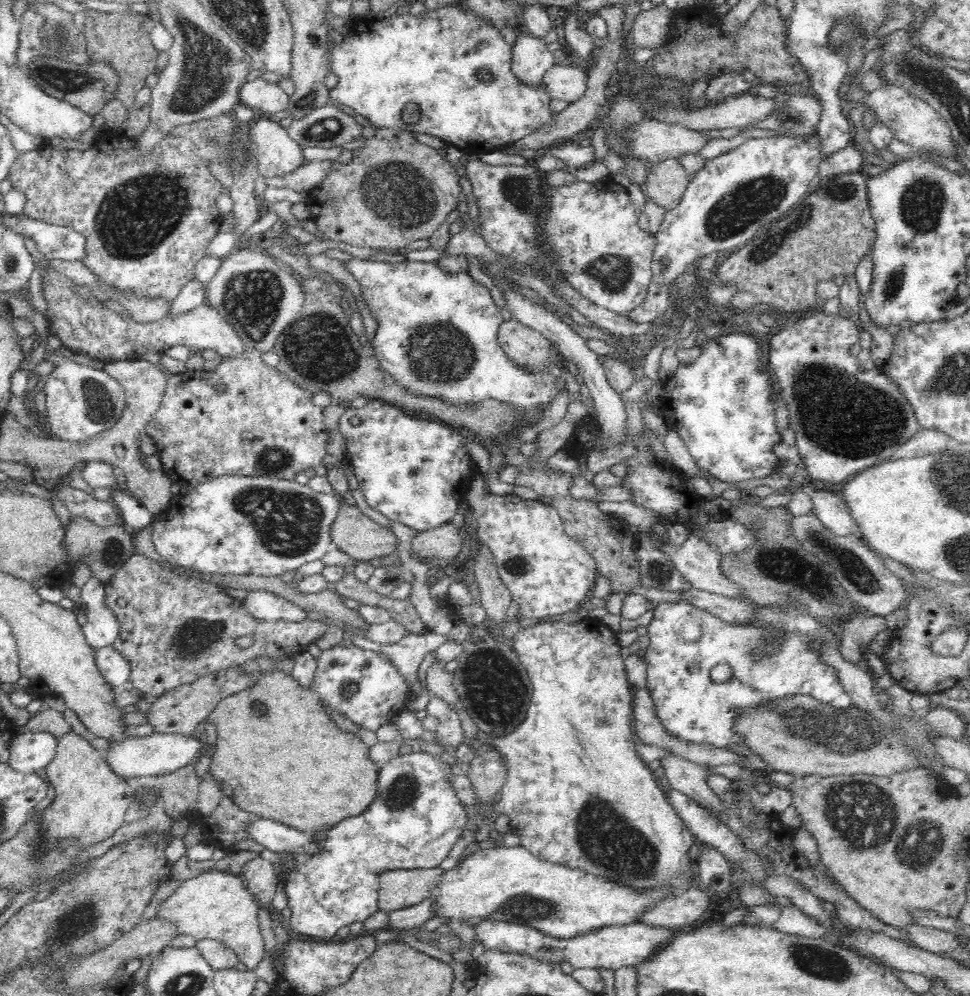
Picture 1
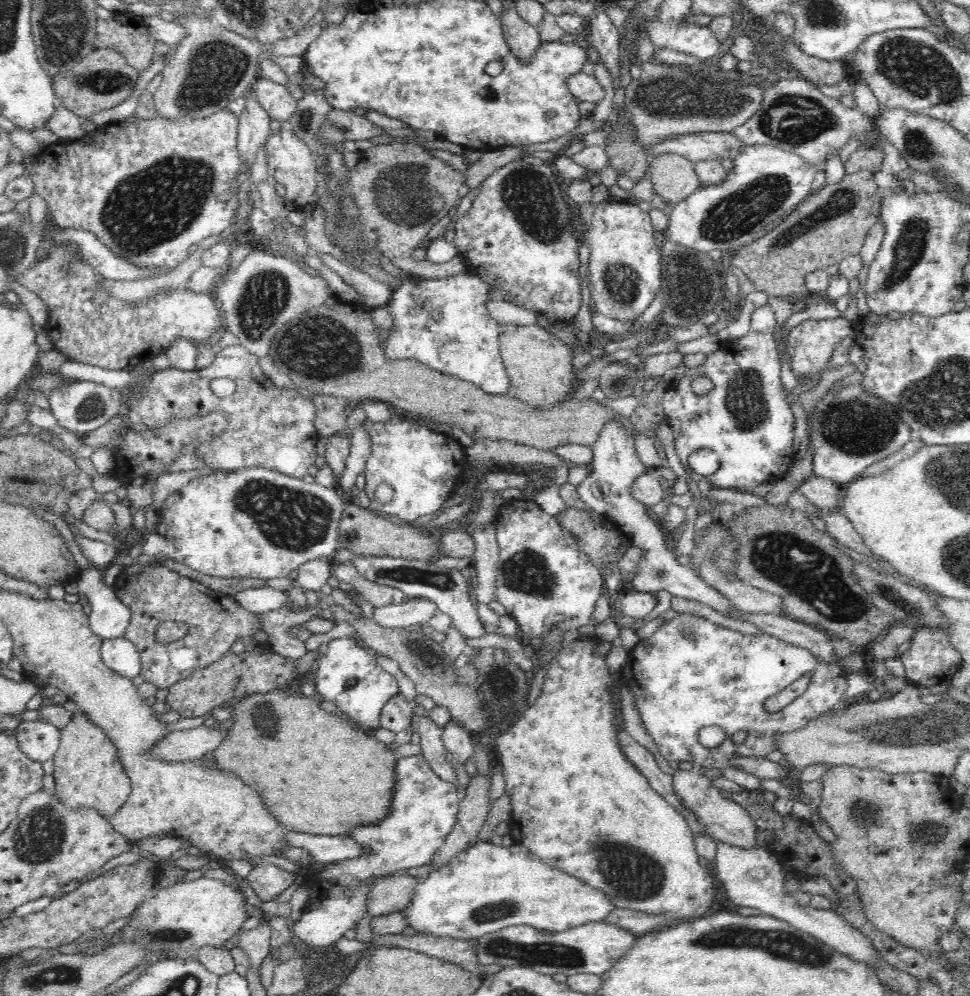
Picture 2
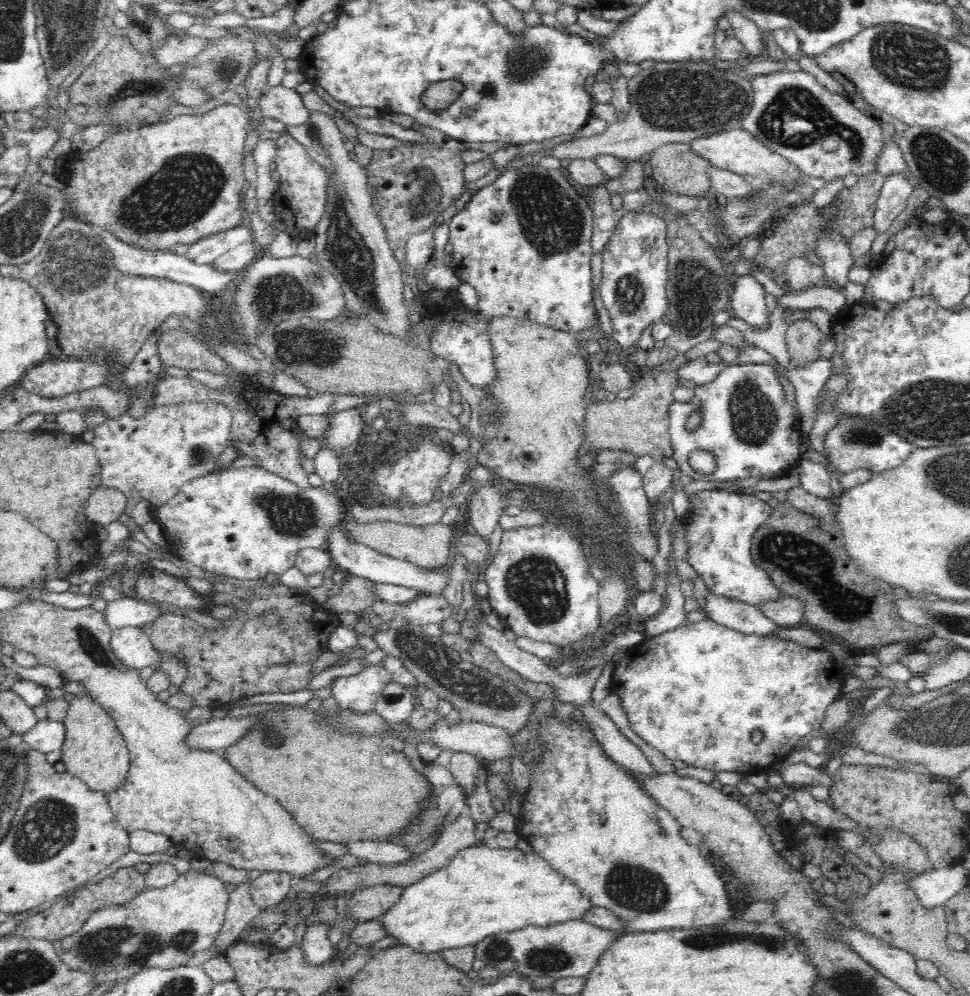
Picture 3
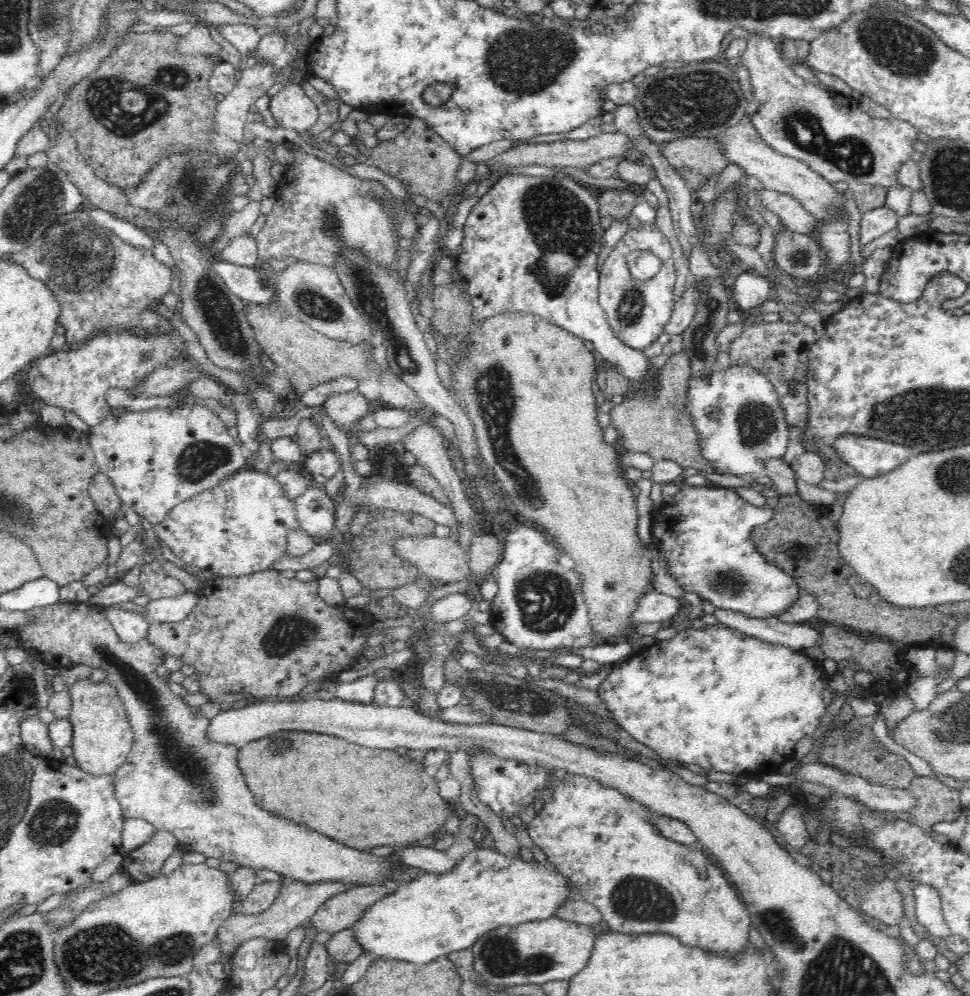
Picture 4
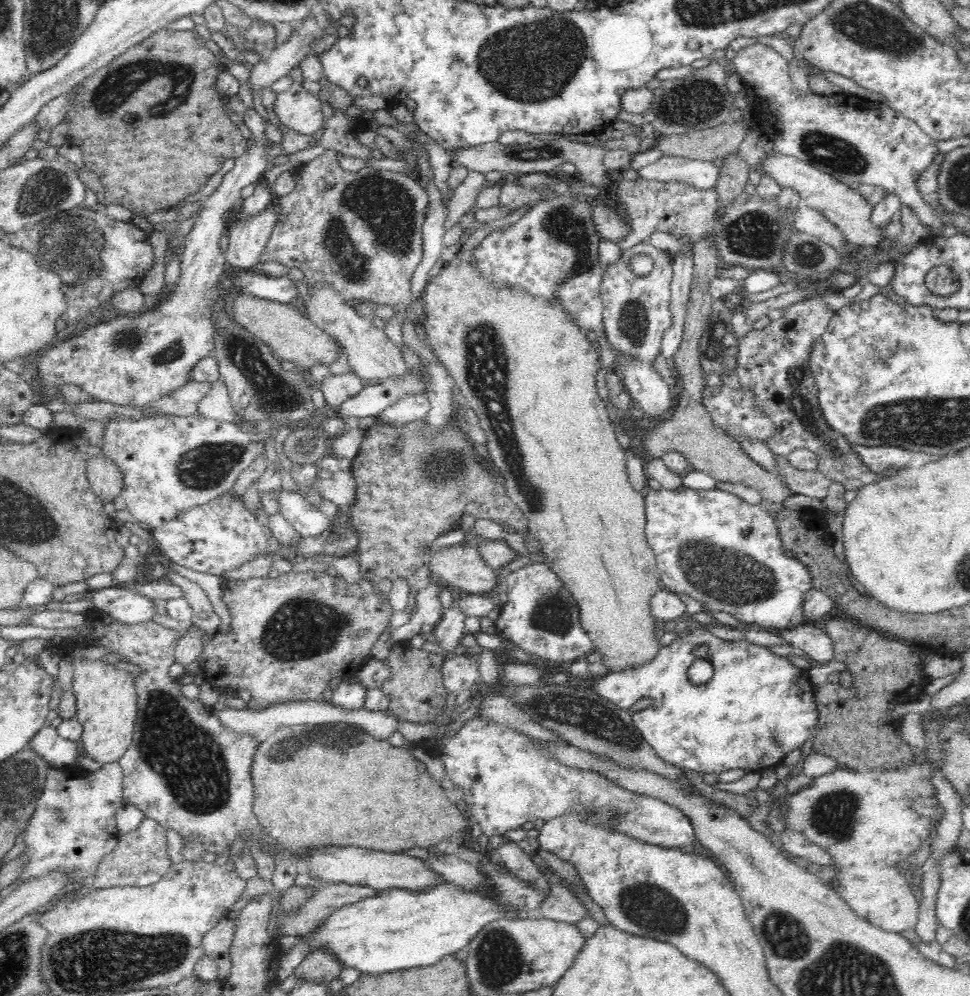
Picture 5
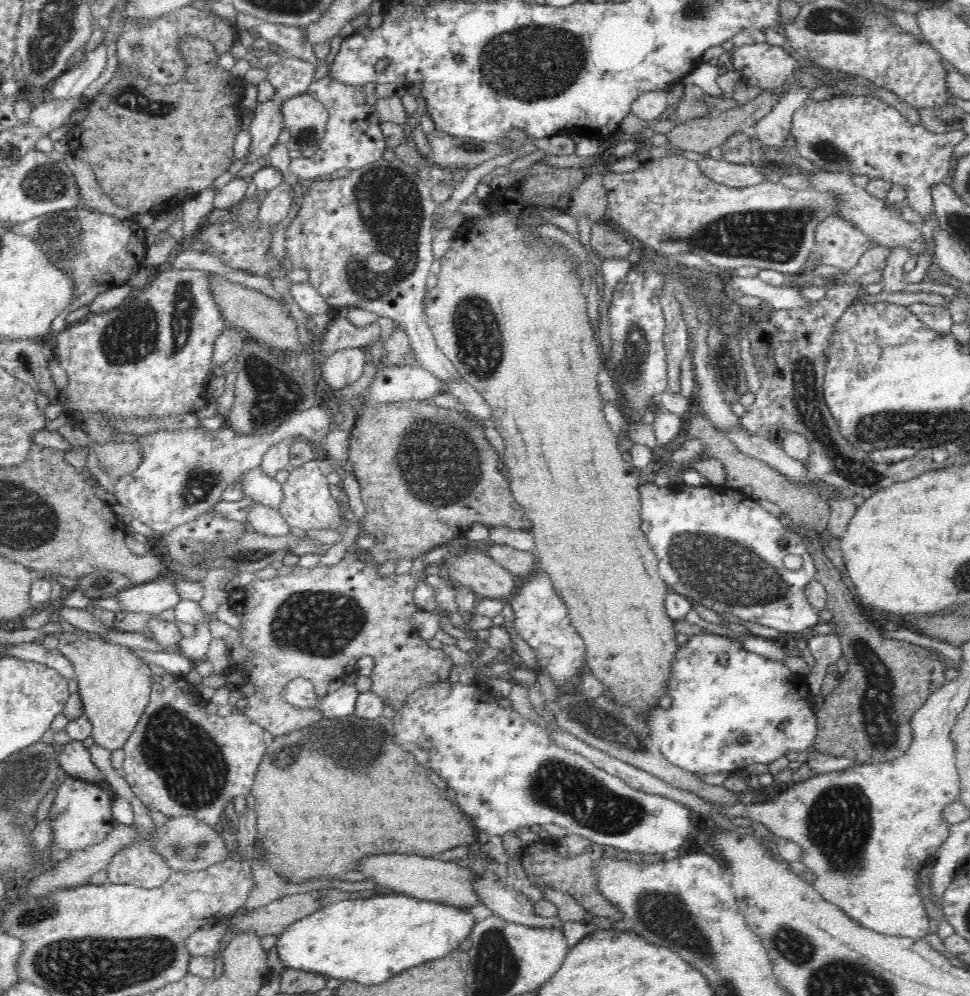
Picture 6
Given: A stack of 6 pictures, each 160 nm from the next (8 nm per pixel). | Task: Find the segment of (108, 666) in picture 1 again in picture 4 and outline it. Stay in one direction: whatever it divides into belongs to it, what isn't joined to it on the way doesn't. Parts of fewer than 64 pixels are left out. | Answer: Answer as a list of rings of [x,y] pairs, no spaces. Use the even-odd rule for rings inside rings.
[[[116,603],[102,606],[107,612],[108,620],[123,642],[134,644],[148,634],[151,621],[144,616],[144,613],[124,610],[122,606],[116,606]]]

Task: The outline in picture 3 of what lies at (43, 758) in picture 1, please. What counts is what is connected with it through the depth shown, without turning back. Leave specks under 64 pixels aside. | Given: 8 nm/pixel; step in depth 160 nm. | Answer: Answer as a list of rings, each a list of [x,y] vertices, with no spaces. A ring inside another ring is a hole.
[[[42,720],[36,724],[28,734],[22,736],[26,747],[39,750],[43,753],[61,750],[66,738],[64,723],[52,720]]]

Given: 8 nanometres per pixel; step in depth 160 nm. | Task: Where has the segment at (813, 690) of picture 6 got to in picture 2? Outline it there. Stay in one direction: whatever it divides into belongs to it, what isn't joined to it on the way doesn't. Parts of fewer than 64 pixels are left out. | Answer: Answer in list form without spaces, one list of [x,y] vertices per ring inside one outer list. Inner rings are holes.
[[[608,423],[600,432],[600,438],[596,445],[592,446],[592,451],[593,472],[583,479],[576,489],[582,500],[598,514],[601,514],[607,522],[613,524],[619,534],[631,546],[636,546],[638,550],[642,550],[639,562],[636,565],[632,590],[651,593],[666,590],[672,596],[681,596],[710,606],[724,616],[740,621],[744,620],[742,611],[732,604],[730,599],[724,596],[724,593],[716,590],[716,587],[708,585],[690,566],[684,567],[678,563],[674,553],[668,550],[668,546],[666,546],[666,535],[663,533],[663,527],[650,514],[648,505],[634,497],[632,486],[634,486],[636,478],[646,470],[638,458],[634,440],[627,436],[619,424]]]

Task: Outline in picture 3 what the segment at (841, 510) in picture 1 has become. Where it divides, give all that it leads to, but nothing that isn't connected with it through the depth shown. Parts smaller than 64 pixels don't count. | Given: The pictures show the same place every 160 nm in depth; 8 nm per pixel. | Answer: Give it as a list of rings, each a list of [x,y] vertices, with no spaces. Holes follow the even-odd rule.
[[[800,458],[793,468],[798,472],[800,484],[806,491],[820,498],[832,498],[830,474],[825,466]]]

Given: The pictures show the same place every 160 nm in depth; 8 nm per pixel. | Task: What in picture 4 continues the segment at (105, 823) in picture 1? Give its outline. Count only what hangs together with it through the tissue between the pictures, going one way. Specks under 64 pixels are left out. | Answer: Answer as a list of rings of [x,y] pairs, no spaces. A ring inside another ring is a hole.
[[[90,678],[76,680],[70,688],[72,711],[69,720],[74,727],[71,746],[84,773],[94,776],[115,774],[130,754],[134,731],[122,695],[111,681],[94,682]]]

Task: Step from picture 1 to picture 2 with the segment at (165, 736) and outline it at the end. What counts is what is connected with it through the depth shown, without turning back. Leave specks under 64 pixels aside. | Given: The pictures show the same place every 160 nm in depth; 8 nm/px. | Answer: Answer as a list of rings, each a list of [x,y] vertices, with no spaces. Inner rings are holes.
[[[208,724],[190,730],[172,731],[160,740],[154,754],[167,761],[202,759],[204,754],[213,754],[226,736],[228,731],[209,727]]]

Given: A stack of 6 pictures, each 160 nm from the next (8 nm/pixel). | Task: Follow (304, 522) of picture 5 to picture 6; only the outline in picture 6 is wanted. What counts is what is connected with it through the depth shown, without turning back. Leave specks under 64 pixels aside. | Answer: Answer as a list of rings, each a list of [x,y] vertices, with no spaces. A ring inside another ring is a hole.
[[[256,465],[246,474],[240,474],[239,487],[244,497],[251,498],[266,506],[277,508],[283,499],[282,483],[264,471],[262,465]]]

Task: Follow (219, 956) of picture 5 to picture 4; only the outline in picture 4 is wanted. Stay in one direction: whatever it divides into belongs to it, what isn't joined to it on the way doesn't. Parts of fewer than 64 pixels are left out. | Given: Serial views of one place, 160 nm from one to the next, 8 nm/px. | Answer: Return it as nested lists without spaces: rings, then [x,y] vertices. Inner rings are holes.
[[[301,880],[284,881],[278,887],[278,894],[272,906],[262,912],[262,914],[244,914],[240,911],[232,913],[224,923],[220,925],[217,933],[215,934],[215,942],[220,953],[220,964],[222,964],[226,980],[232,974],[232,954],[235,950],[248,938],[264,937],[273,940],[277,943],[282,943],[282,940],[298,926],[304,926],[305,923],[313,916],[318,910],[318,907],[328,897],[334,896],[337,892],[349,889],[351,884],[342,884],[340,882],[322,881],[305,883]]]

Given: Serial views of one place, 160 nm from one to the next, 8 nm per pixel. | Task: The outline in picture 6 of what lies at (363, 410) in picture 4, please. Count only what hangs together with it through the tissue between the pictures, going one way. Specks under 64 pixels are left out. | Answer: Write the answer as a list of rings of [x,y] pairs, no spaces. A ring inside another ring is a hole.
[[[367,346],[341,348],[319,362],[317,376],[321,376],[332,391],[338,392],[362,376],[368,359]]]

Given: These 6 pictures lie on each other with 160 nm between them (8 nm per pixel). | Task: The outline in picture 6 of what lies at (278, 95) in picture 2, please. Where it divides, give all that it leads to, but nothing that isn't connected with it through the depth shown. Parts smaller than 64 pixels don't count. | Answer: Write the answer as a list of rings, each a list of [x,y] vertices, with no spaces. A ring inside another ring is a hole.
[[[307,92],[294,96],[282,106],[284,123],[290,132],[288,151],[304,151],[314,142],[320,143],[326,132],[329,112]]]

